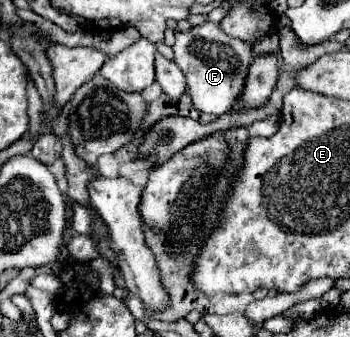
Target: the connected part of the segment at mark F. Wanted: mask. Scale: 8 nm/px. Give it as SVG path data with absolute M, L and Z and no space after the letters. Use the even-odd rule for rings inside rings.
M205 23L201 27L193 27L187 33L175 33L175 45L173 45L175 63L183 71L189 95L199 111L223 115L233 109L235 101L239 101L243 93L247 69L253 57L251 49L253 41L241 41L237 37L229 37L227 33L221 31L217 23Z

